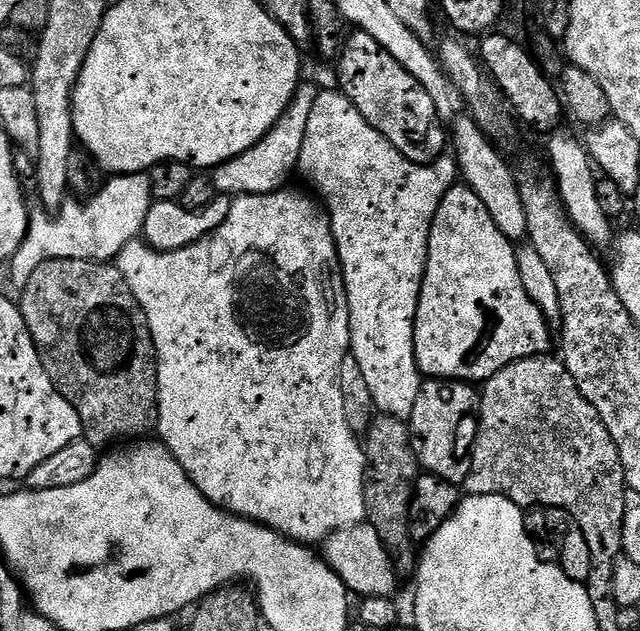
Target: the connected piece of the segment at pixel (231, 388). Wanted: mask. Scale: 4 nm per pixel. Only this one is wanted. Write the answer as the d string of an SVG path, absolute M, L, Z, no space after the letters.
M280 191L278 193L266 193L265 195L239 195L232 200L231 210L221 223L221 227L214 229L208 237L202 237L197 243L193 243L184 249L168 248L166 251L152 249L146 240L136 239L131 241L119 252L117 264L121 275L125 275L125 283L133 291L137 303L145 311L145 319L149 319L149 327L153 335L155 344L155 354L159 357L159 419L157 422L157 433L161 438L162 444L166 445L167 450L181 463L181 467L193 479L197 491L205 495L218 509L224 509L227 513L235 513L238 517L247 517L251 521L256 521L259 525L269 527L273 531L283 533L292 541L300 543L322 543L327 540L329 535L333 535L342 529L348 529L354 525L362 525L367 521L367 504L365 503L365 491L367 490L367 454L360 438L350 429L347 419L345 419L344 400L341 391L341 365L349 355L351 348L351 328L349 327L349 307L347 306L347 292L343 286L343 274L339 267L339 256L337 247L333 239L331 222L324 210L318 204L314 205L307 197L302 197L299 193L287 193Z

